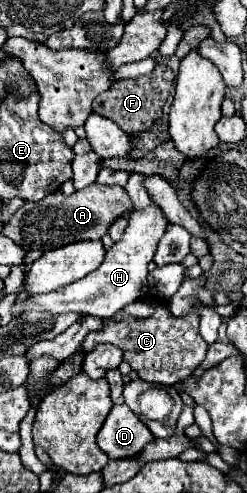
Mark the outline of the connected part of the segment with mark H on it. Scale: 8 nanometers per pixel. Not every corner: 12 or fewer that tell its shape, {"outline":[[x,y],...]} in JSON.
{"outline":[[152,203],[104,263],[24,311],[112,317],[148,293],[148,265],[168,227]]}

